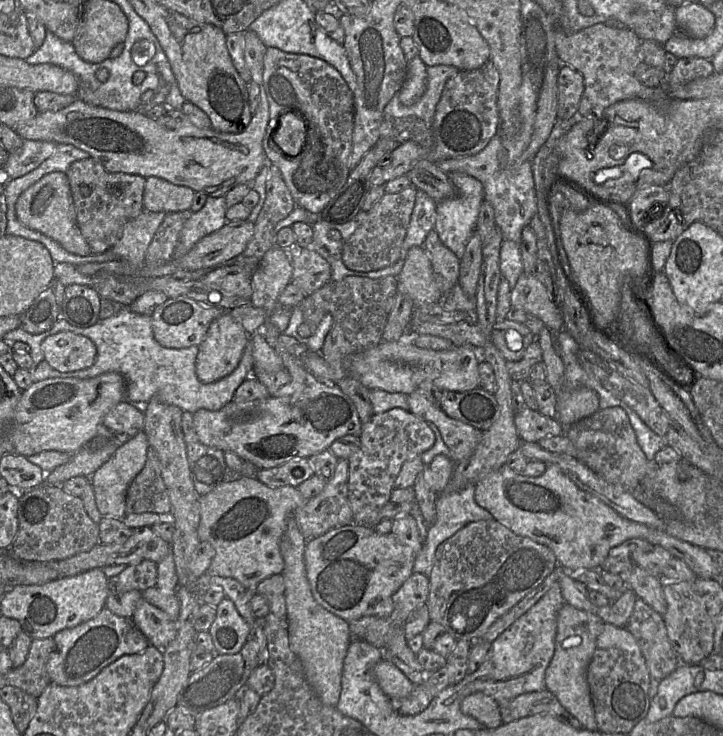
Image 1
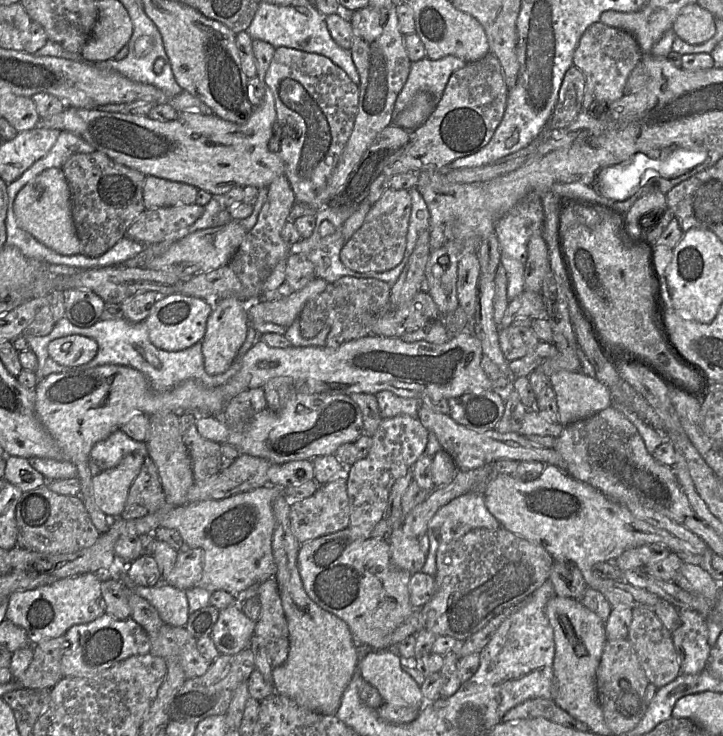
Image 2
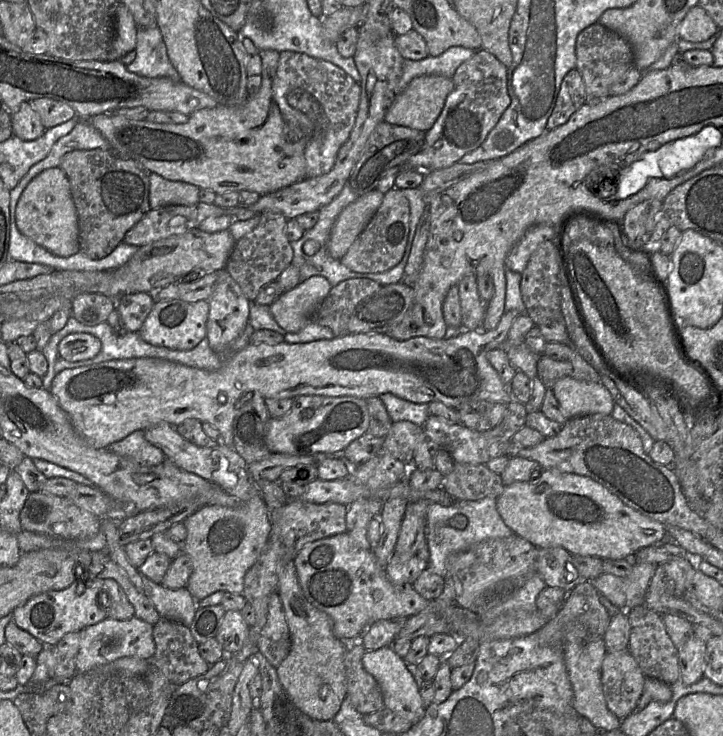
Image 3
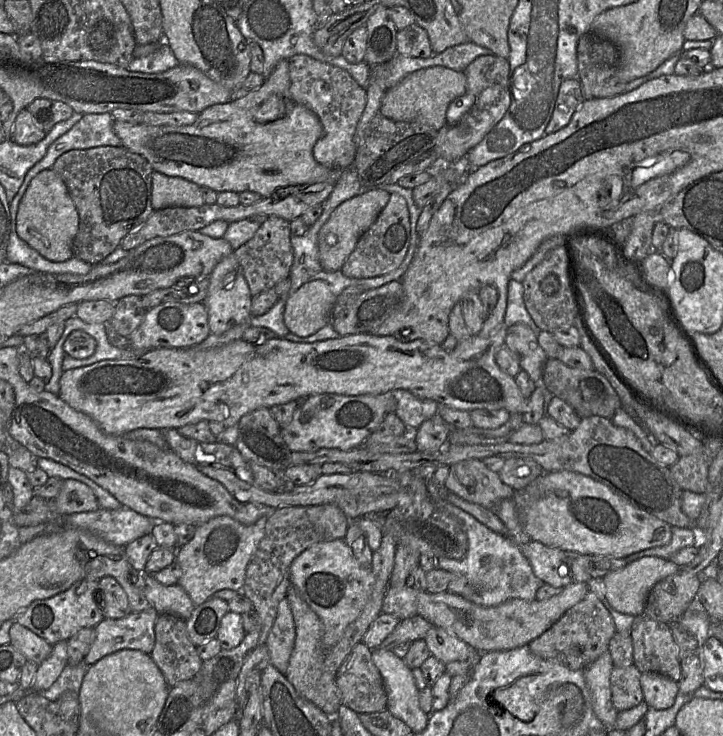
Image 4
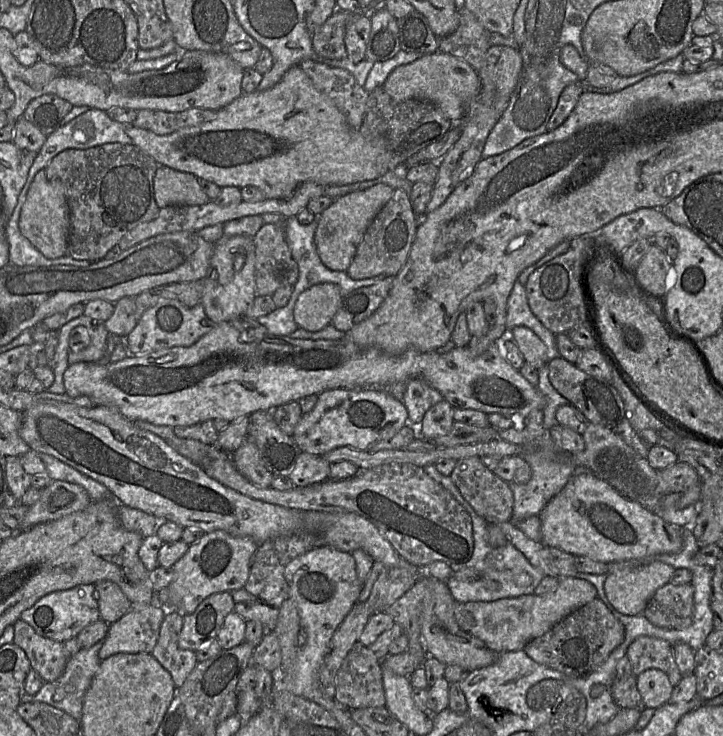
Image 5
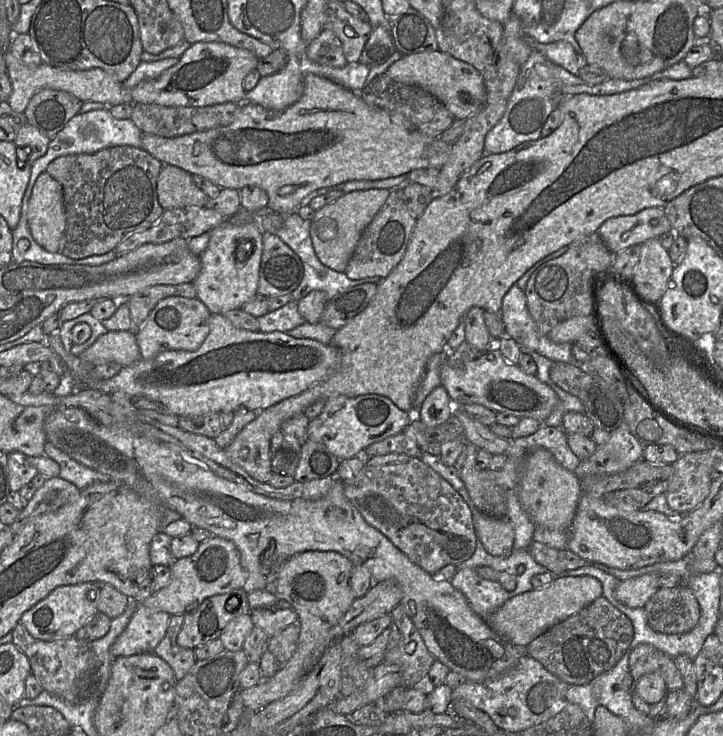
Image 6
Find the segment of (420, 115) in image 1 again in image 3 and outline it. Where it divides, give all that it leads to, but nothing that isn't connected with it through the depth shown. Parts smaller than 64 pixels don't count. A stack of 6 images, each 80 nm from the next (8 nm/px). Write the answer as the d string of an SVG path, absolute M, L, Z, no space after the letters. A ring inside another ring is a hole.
M461 46L451 47L439 56L428 56L422 60L404 59L401 78L395 95L402 93L416 77L440 75L452 78L457 68L470 59L476 51Z

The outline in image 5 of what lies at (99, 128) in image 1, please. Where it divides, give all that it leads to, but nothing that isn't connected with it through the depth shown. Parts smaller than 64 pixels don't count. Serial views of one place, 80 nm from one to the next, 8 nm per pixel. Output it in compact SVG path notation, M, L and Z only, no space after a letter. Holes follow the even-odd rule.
M291 67L283 76L281 81L270 89L251 93L242 93L237 99L230 104L217 110L217 116L214 120L202 123L197 126L181 128L171 134L157 135L152 131L126 125L126 134L131 138L132 144L140 148L150 157L152 157L158 165L164 165L172 169L193 174L197 178L207 180L223 187L238 187L239 189L246 186L254 186L259 188L266 199L286 199L289 198L295 189L305 182L314 182L322 186L342 186L354 183L361 183L384 176L390 171L389 163L392 158L392 152L387 149L387 141L383 136L374 137L371 140L365 139L359 130L353 130L345 115L337 108L335 103L325 94L317 90L310 77L299 67Z

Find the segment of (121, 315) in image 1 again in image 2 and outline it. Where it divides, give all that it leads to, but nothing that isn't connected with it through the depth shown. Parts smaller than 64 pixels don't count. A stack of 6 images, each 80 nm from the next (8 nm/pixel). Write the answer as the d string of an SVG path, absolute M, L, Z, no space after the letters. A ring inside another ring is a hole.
M67 318L59 320L53 330L43 337L32 337L31 335L23 335L32 351L38 360L38 368L35 372L38 380L42 380L48 375L59 374L70 371L82 371L97 366L106 364L115 364L128 366L140 371L148 380L151 389L155 392L161 393L175 388L180 383L186 380L196 380L207 387L217 387L226 383L233 375L235 375L241 368L244 355L253 346L258 339L258 333L249 325L246 339L240 347L238 354L230 366L230 368L218 375L209 375L204 370L204 358L202 353L202 342L198 342L193 346L176 352L168 352L155 347L148 335L148 329L144 322L131 323L125 318L117 320L99 320L94 325L88 328L81 328L73 325ZM70 335L82 335L94 339L98 344L98 351L96 356L88 363L77 367L66 367L57 364L49 358L48 345L51 341Z

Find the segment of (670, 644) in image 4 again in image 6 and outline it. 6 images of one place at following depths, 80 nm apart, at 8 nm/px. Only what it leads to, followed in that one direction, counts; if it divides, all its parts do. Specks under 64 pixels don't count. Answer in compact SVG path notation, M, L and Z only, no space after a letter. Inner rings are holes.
M639 644L631 650L629 672L635 682L645 674L659 673L664 678L669 692L677 691L684 687L674 658L650 644Z

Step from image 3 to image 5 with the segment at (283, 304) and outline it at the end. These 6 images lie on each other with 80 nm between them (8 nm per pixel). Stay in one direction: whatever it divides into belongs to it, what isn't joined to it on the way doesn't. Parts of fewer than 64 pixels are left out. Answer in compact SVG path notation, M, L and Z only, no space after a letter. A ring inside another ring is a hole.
M316 284L303 291L294 306L293 316L299 328L310 332L331 324L341 303L341 292L335 284Z

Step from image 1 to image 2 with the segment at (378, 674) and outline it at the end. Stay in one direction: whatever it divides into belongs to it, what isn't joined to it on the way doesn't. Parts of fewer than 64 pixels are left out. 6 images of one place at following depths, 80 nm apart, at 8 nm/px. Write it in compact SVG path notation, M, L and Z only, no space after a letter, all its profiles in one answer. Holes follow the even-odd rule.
M371 650L358 665L365 681L380 693L384 704L422 710L426 704L420 686L401 666L394 650Z

